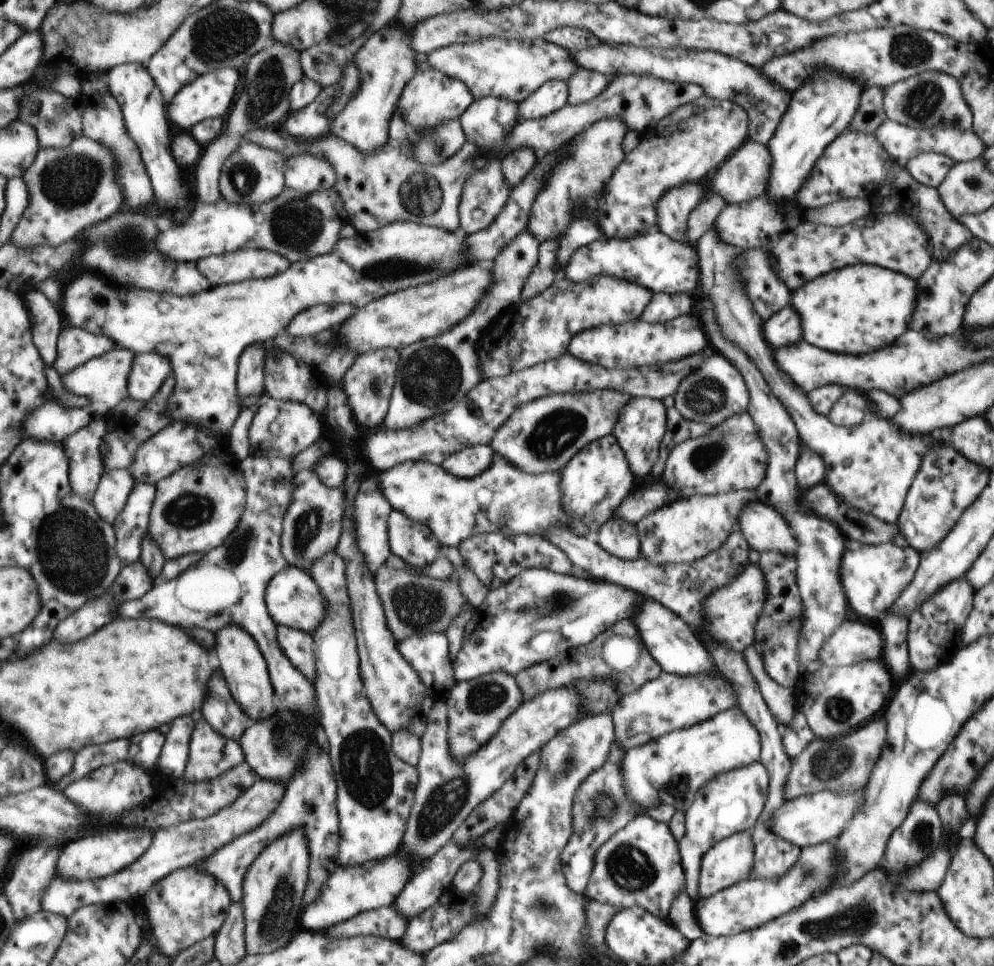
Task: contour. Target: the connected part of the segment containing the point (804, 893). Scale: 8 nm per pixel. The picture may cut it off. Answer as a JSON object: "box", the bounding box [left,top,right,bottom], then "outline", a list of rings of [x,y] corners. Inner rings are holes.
{"box":[695,841,842,935],"outline":[[[828,841],[801,849],[800,856],[791,868],[776,878],[748,879],[738,882],[714,894],[712,898],[700,898],[695,906],[695,920],[706,935],[736,935],[758,929],[761,925],[799,909],[813,897],[829,891],[842,880],[842,860],[838,856],[836,842]]]}

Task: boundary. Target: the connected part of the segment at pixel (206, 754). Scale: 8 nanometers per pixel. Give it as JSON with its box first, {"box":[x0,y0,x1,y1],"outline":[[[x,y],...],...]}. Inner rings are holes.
{"box":[185,718,247,785],"outline":[[[203,718],[197,724],[197,730],[193,735],[191,743],[191,758],[185,773],[188,783],[198,785],[204,782],[210,782],[223,776],[226,772],[232,771],[240,764],[247,761],[245,751],[240,741],[229,740],[220,732],[217,732],[206,718]]]}

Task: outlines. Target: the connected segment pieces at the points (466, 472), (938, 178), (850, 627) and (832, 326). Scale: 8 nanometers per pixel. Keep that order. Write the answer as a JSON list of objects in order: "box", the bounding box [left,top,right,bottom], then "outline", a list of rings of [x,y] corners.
[{"box":[442,445,496,479],"outline":[[[489,445],[470,446],[446,458],[442,467],[445,471],[450,470],[450,475],[456,478],[470,479],[490,469],[495,457],[496,454]]]},{"box":[905,153,955,188],"outline":[[[923,153],[912,158],[905,166],[907,172],[919,184],[937,188],[955,163],[948,157],[937,153]]]},{"box":[821,620,883,666],"outline":[[[848,620],[834,632],[821,650],[822,664],[825,666],[849,666],[863,661],[879,660],[883,652],[882,634],[877,624],[862,624],[863,620]]]},{"box":[791,264,918,354],"outline":[[[854,264],[854,266],[844,266],[842,270],[834,270],[834,274],[826,274],[826,278],[814,278],[814,282],[806,282],[802,290],[796,290],[794,296],[791,296],[794,298],[792,308],[800,314],[802,340],[832,352],[864,354],[892,344],[894,338],[906,332],[908,320],[916,304],[916,290],[918,290],[916,280],[904,274],[884,270],[880,266]]]}]

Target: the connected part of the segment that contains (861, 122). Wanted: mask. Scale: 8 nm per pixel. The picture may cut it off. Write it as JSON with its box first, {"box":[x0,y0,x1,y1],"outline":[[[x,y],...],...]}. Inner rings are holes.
{"box":[849,88,886,134],"outline":[[[866,88],[860,100],[860,108],[858,108],[849,130],[875,134],[886,119],[883,110],[883,88]]]}

